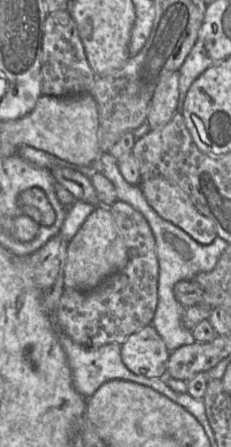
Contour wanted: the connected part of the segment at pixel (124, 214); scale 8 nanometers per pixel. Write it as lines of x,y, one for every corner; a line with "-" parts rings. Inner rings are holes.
116,201
109,211
114,223
126,245
128,262
126,266
105,278
96,288
90,291
78,291
65,288
56,310
56,325
58,325
73,342
78,345
96,349
102,345
118,343
122,345
125,340
135,332
151,325
158,303
158,259
156,255
155,238
144,216
123,201

